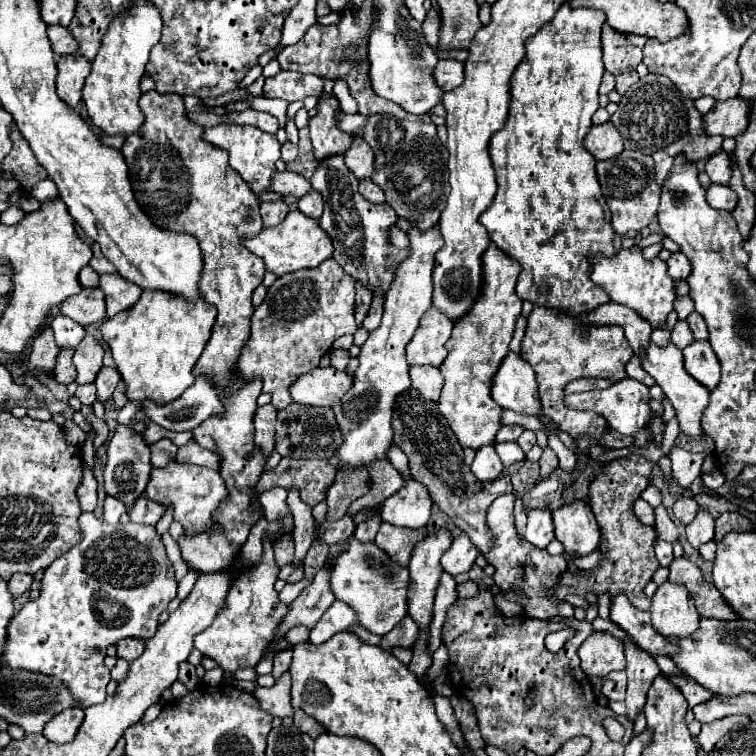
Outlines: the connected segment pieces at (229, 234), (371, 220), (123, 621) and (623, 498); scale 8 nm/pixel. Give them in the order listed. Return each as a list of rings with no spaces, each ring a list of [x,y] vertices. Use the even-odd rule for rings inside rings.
[[[150,90],[140,96],[140,108],[146,120],[140,132],[128,136],[122,146],[134,198],[156,226],[188,232],[198,238],[204,256],[200,294],[208,304],[216,306],[218,318],[194,366],[194,374],[206,374],[216,384],[226,386],[250,334],[250,316],[254,310],[252,292],[262,284],[266,272],[264,262],[240,244],[240,238],[256,236],[262,230],[258,214],[260,200],[250,190],[250,184],[230,168],[226,150],[202,140],[204,126],[188,118],[182,96]]]
[[[344,154],[342,156],[328,156],[326,160],[318,162],[314,170],[312,188],[322,194],[324,198],[324,214],[320,218],[320,226],[328,232],[334,242],[334,260],[354,278],[366,284],[372,292],[382,290],[386,292],[396,266],[408,256],[408,250],[396,250],[388,242],[388,226],[398,220],[396,212],[388,204],[370,204],[358,192],[358,178],[346,168]]]
[[[82,514],[78,518],[82,540],[46,568],[42,578],[42,590],[38,600],[30,600],[8,626],[6,664],[10,668],[22,668],[46,676],[56,676],[66,684],[78,708],[104,702],[106,687],[111,680],[110,669],[104,667],[106,648],[120,638],[136,636],[150,638],[158,626],[158,614],[166,610],[168,602],[176,596],[176,580],[172,564],[166,556],[160,536],[154,526],[146,524],[106,524],[94,514]]]
[[[628,456],[628,458],[618,458],[606,464],[604,474],[596,476],[594,482],[590,484],[590,506],[592,512],[598,518],[600,524],[600,550],[604,552],[602,562],[598,568],[590,572],[580,572],[580,574],[570,574],[562,576],[558,582],[558,600],[566,602],[568,594],[604,594],[608,592],[610,598],[616,594],[626,594],[628,600],[640,608],[640,610],[650,610],[650,598],[644,594],[644,586],[652,580],[652,574],[660,568],[656,554],[654,554],[654,540],[656,540],[656,530],[654,526],[642,524],[634,516],[634,500],[640,498],[640,492],[648,486],[650,482],[650,470],[652,462],[646,460],[644,456]]]

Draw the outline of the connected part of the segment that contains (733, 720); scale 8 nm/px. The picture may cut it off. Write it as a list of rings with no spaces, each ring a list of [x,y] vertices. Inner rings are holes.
[[[726,716],[722,720],[714,720],[710,724],[702,724],[702,730],[700,730],[700,736],[696,738],[696,742],[700,744],[700,748],[704,752],[710,752],[714,748],[714,744],[736,724],[740,726],[746,726],[750,722],[748,716]]]

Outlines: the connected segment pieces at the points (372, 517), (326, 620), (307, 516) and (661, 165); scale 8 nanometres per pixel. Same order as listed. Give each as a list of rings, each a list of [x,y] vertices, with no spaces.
[[[380,506],[378,508],[362,508],[362,512],[358,512],[358,514],[362,514],[366,520],[356,526],[354,536],[360,542],[372,542],[374,536],[376,536],[376,532],[378,532],[378,528],[380,528],[380,524],[382,524]]]
[[[334,600],[332,606],[322,614],[318,624],[310,630],[310,642],[322,644],[334,634],[342,630],[350,630],[352,626],[358,626],[356,612],[348,604],[342,604],[342,600]]]
[[[296,486],[288,490],[288,506],[294,516],[294,530],[292,530],[294,544],[296,544],[294,562],[300,562],[300,560],[304,560],[310,544],[316,538],[316,522],[312,518],[312,508],[300,500]]]
[[[654,152],[652,158],[656,162],[656,180],[658,180],[658,184],[662,184],[672,168],[672,158],[666,152]]]

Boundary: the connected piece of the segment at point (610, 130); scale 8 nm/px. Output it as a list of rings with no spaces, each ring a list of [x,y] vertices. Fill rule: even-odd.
[[[606,122],[590,128],[584,146],[596,160],[610,160],[622,152],[622,136],[612,122]]]

